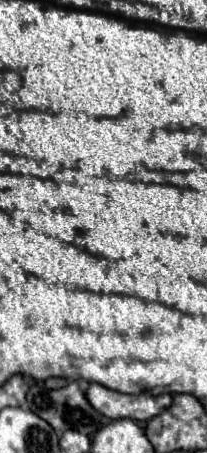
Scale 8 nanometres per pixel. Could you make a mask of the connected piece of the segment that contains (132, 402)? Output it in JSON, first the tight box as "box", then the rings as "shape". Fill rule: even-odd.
{"box":[86,383,172,421],"shape":[[[90,383],[86,391],[86,399],[98,413],[102,413],[108,419],[134,419],[134,421],[148,421],[150,417],[162,413],[162,409],[170,407],[172,395],[162,393],[162,395],[150,395],[150,393],[140,393],[140,395],[126,395],[120,391],[106,389],[104,385]]]}

